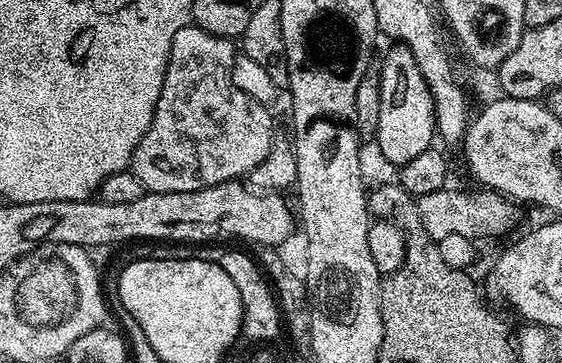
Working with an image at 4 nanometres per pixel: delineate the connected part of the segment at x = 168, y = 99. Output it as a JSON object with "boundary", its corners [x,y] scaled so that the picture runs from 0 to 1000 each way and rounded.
{"boundary":[[[347,69],[326,74],[324,80],[317,80],[317,91],[310,91],[310,113],[302,124],[302,157],[295,179],[295,212],[288,223],[288,256],[281,267],[281,289],[274,300],[274,322],[267,333],[267,355],[260,355],[253,388],[246,397],[240,421],[235,427],[231,452],[231,468],[242,479],[242,496],[254,510],[258,529],[338,532],[340,526],[367,521],[390,504],[427,499],[436,488],[447,485],[450,466],[459,455],[466,455],[466,444],[473,444],[473,427],[480,421],[488,391],[488,369],[484,372],[484,317],[459,275],[447,273],[420,231],[420,218],[413,209],[413,182],[420,174],[420,152],[423,163],[423,140],[422,132],[418,140],[413,127],[416,127],[415,110],[397,107],[391,96],[375,96],[372,85],[363,85],[358,74]]]}

